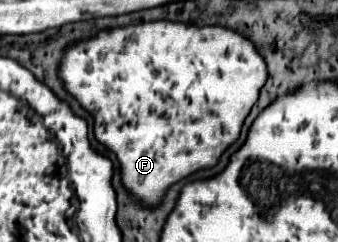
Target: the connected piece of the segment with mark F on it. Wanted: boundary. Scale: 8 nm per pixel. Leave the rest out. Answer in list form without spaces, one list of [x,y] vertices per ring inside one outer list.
[[[165,20],[129,24],[123,28],[109,28],[109,30],[101,30],[101,34],[97,34],[93,38],[85,38],[85,42],[75,42],[73,46],[65,48],[65,54],[61,56],[61,66],[59,66],[57,74],[63,80],[63,88],[81,104],[81,108],[85,108],[93,116],[93,134],[95,134],[97,142],[101,142],[107,150],[111,150],[117,156],[119,170],[121,170],[121,184],[145,208],[161,204],[167,190],[175,182],[183,180],[203,168],[205,170],[213,168],[219,162],[221,154],[233,142],[237,142],[237,138],[241,134],[241,126],[243,126],[247,114],[251,112],[251,108],[255,106],[255,102],[259,100],[261,86],[267,82],[265,60],[261,58],[259,50],[253,46],[253,42],[249,38],[237,34],[235,30],[223,30],[223,26],[189,26],[185,22],[165,22]]]

